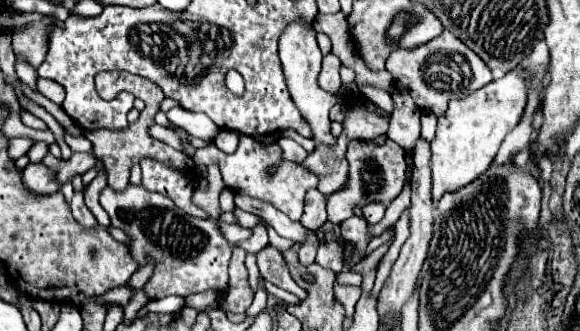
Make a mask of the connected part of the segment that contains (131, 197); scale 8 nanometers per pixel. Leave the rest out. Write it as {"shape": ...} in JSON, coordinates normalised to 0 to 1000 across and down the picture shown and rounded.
{"shape":[[[221,556],[221,568],[210,580],[183,562],[172,580],[172,622],[186,640],[193,683],[224,713],[224,761],[241,804],[248,804],[245,792],[252,767],[266,779],[266,834],[248,864],[259,906],[276,906],[297,888],[321,900],[324,888],[352,876],[393,876],[393,792],[400,743],[376,701],[372,665],[331,659],[303,628],[290,592],[231,556]]]}

